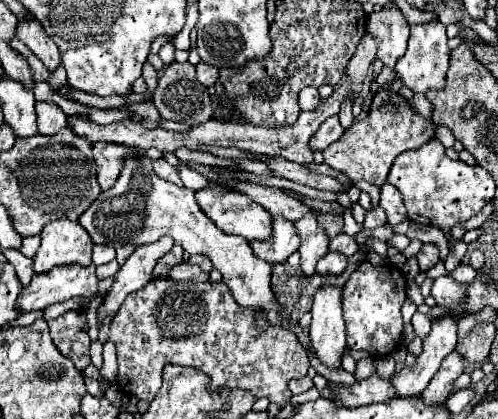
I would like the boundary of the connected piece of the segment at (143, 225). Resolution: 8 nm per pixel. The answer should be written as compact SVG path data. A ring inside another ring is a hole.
M143 152L139 154L141 158L133 160L131 156L127 156L125 168L121 170L121 176L117 180L117 184L105 192L99 194L99 198L93 202L91 208L87 208L87 212L79 218L79 224L89 232L91 240L95 244L105 244L105 246L113 246L119 248L123 244L133 244L133 246L141 246L141 244L151 244L157 242L161 236L171 236L175 242L179 242L183 246L185 252L189 254L205 254L213 266L223 274L223 282L229 286L233 298L245 306L245 308L263 308L267 312L265 320L259 320L257 326L265 328L267 324L281 324L279 322L279 304L271 292L271 266L265 264L263 260L255 258L249 242L241 236L231 236L221 232L207 216L205 212L201 212L197 200L195 200L195 190L185 188L185 186L175 186L173 182L165 182L161 180L157 174L153 174L151 162L147 158L143 158Z

